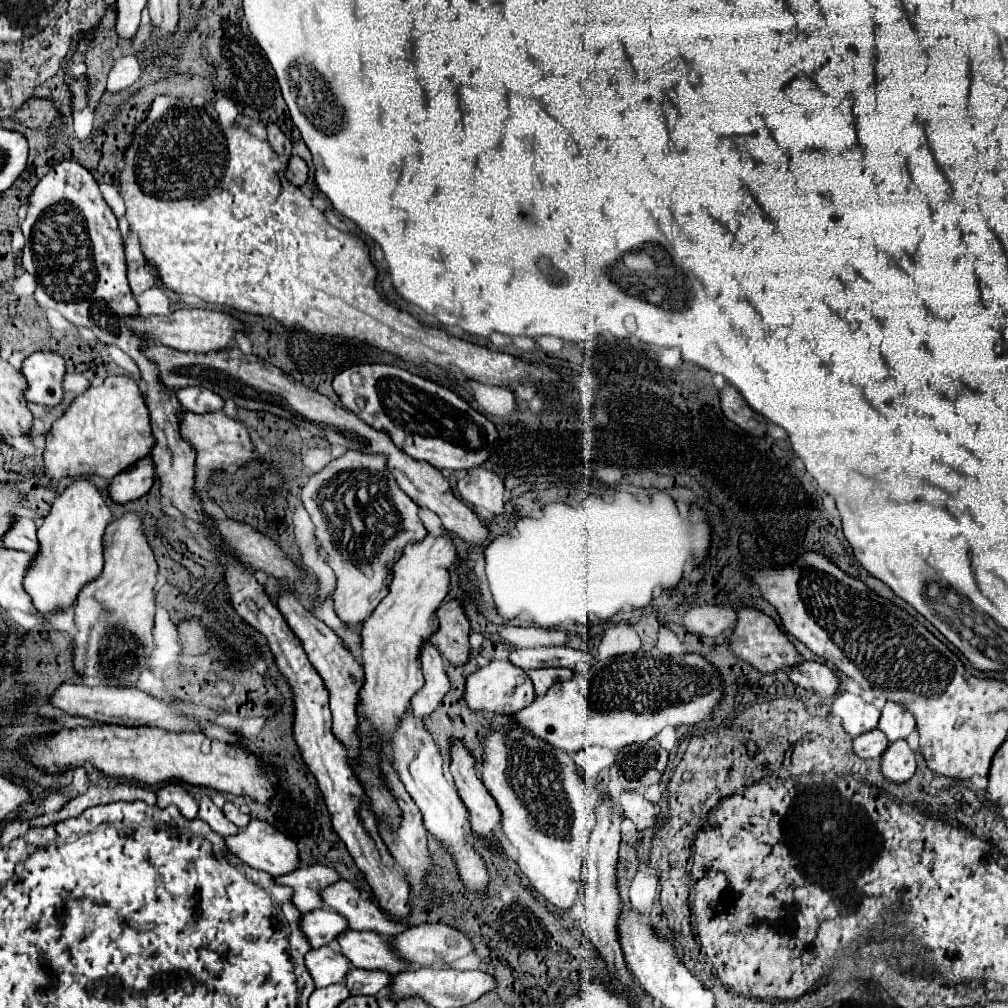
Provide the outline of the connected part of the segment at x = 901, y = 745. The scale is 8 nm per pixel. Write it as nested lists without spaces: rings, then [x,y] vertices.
[[[894,741],[880,757],[880,771],[894,783],[908,781],[916,771],[916,755],[906,741]]]

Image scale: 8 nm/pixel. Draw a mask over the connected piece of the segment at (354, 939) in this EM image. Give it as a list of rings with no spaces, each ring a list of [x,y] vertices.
[[[344,931],[336,937],[340,953],[356,968],[380,969],[396,975],[408,967],[390,947],[390,943],[372,931]]]

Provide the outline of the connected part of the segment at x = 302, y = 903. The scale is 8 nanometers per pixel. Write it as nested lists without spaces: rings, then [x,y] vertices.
[[[322,863],[300,865],[296,871],[292,871],[288,875],[274,877],[274,881],[278,885],[292,887],[292,891],[294,891],[292,903],[296,905],[296,909],[300,913],[322,907],[320,889],[324,889],[328,883],[334,883],[336,879],[340,879],[340,875]]]

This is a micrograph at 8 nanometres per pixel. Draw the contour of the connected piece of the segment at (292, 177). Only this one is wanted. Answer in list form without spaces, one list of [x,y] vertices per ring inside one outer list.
[[[292,155],[288,159],[288,169],[284,171],[286,179],[294,185],[304,185],[306,183],[306,177],[308,177],[308,165],[298,157],[298,155]]]

